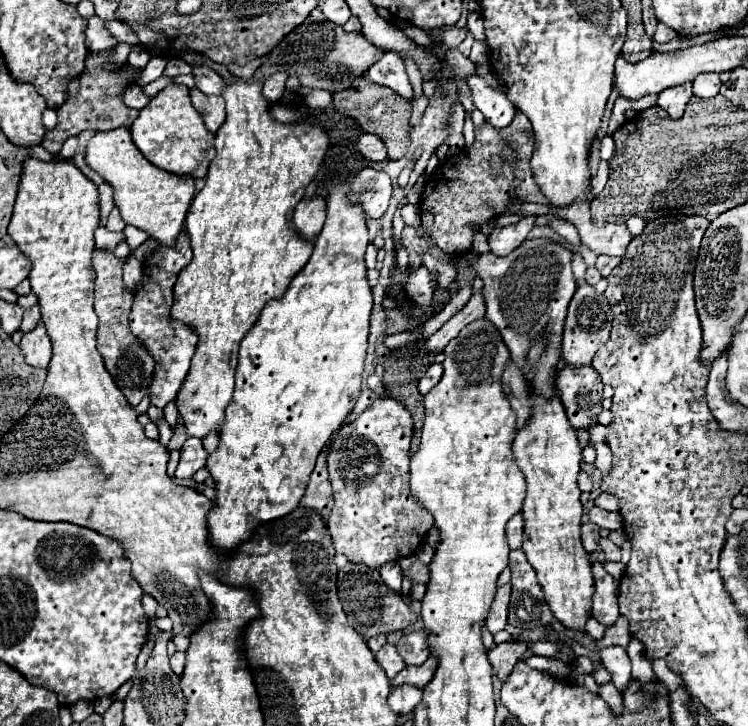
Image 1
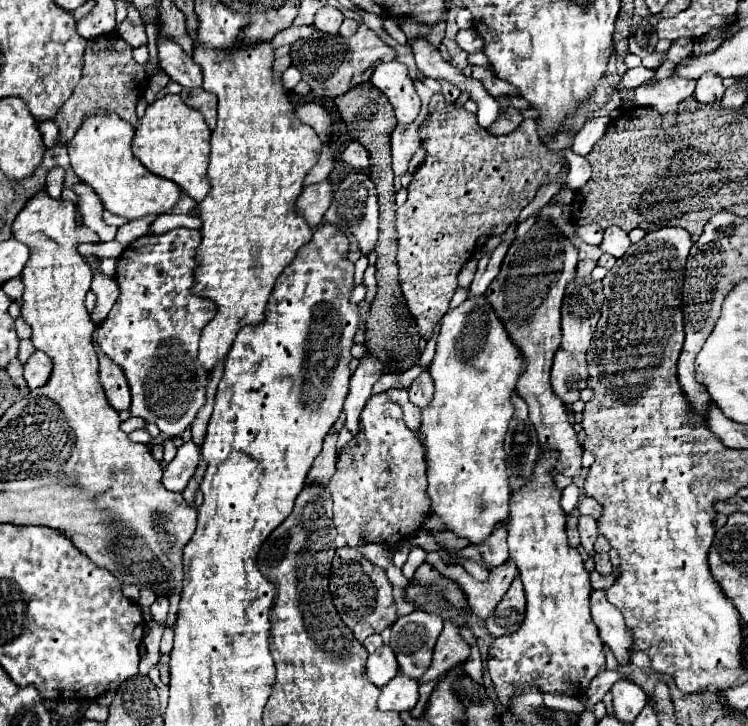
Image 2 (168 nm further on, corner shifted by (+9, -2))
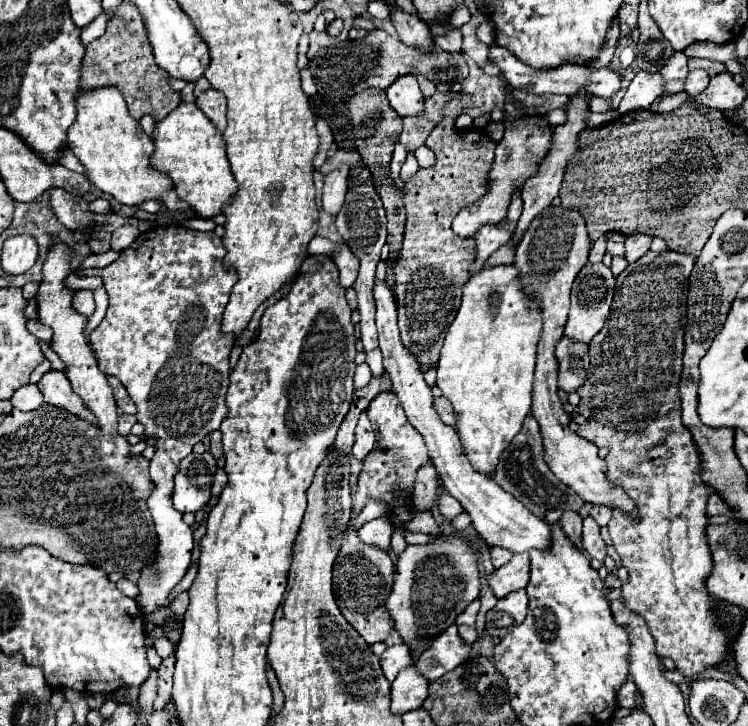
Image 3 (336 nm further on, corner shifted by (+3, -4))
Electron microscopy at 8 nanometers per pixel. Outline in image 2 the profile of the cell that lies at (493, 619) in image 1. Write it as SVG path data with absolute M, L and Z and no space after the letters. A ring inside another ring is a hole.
M439 551L428 552L426 563L436 567L444 577L452 577L454 581L458 581L458 585L468 595L472 611L480 619L486 619L496 609L498 601L506 595L506 591L510 589L514 577L518 575L518 567L514 565L512 559L508 559L506 563L490 569L490 575L488 575L486 581L476 581L460 565L446 565Z

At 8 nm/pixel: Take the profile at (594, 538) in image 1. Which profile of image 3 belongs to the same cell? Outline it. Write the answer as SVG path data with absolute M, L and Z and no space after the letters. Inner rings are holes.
M564 511L564 515L558 521L568 535L572 543L578 543L582 539L582 517L576 511Z

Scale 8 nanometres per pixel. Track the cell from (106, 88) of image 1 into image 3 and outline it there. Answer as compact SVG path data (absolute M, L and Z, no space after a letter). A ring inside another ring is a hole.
M124 1L124 5L116 13L108 15L110 21L104 37L92 41L86 47L80 91L92 91L98 87L116 87L124 95L132 119L138 121L142 115L162 119L162 115L168 115L176 105L180 105L182 99L180 93L172 91L172 87L168 85L170 75L164 69L160 69L154 61L152 47L148 43L140 13L136 11L136 7Z

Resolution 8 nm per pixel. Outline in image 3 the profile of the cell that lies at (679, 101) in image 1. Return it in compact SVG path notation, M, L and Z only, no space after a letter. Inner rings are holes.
M694 69L686 77L686 93L688 95L700 95L708 87L710 75L704 69Z

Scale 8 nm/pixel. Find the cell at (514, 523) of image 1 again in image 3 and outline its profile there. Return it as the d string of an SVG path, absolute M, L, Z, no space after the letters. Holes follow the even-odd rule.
M490 547L490 557L492 557L492 565L498 569L502 565L506 565L512 559L512 551L504 549L504 547Z

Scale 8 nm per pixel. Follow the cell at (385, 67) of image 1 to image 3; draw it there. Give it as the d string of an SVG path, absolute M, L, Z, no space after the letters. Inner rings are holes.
M414 75L398 77L386 89L386 93L388 93L390 107L400 117L422 117L424 115L424 95L422 95Z

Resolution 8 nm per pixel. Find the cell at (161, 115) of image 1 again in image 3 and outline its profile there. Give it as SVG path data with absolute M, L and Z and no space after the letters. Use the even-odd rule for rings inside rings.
M180 103L172 113L154 123L154 153L150 163L156 171L172 179L174 191L182 201L196 209L198 217L210 219L220 213L222 205L236 193L238 183L230 171L222 133L196 107L196 103Z

